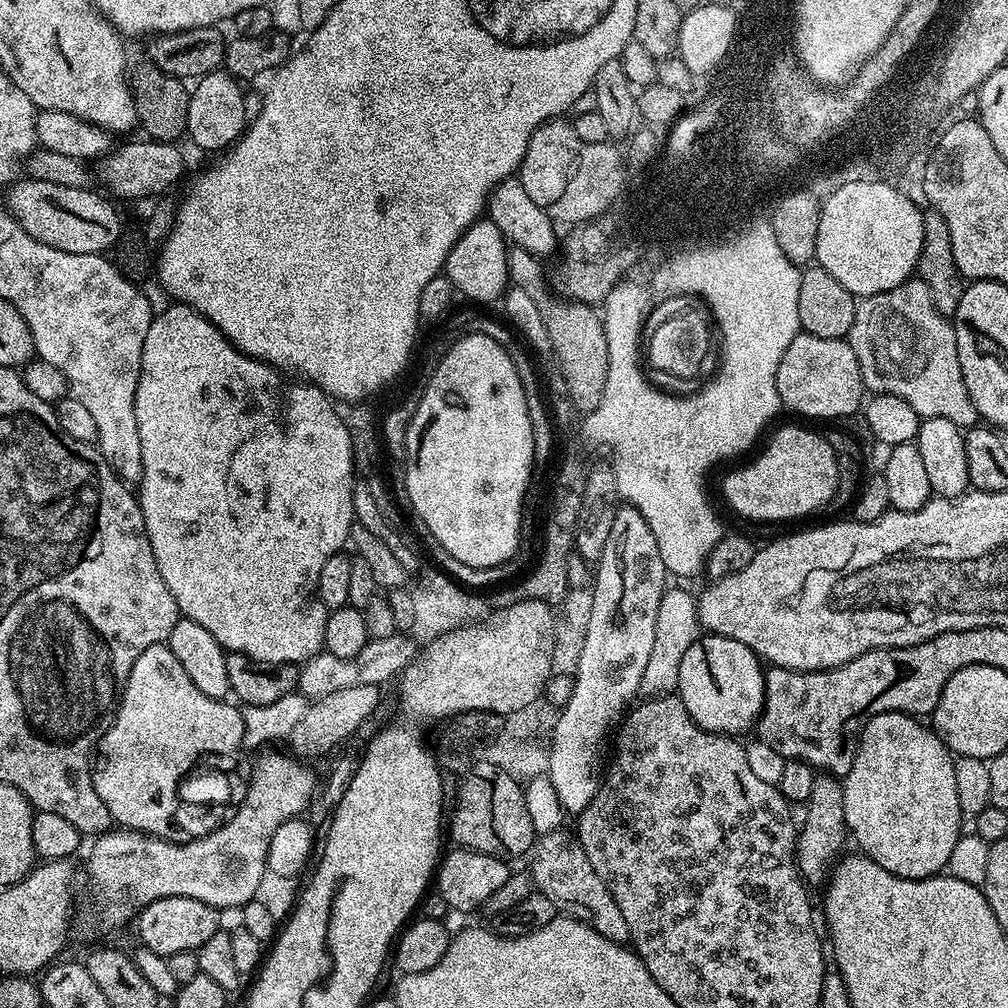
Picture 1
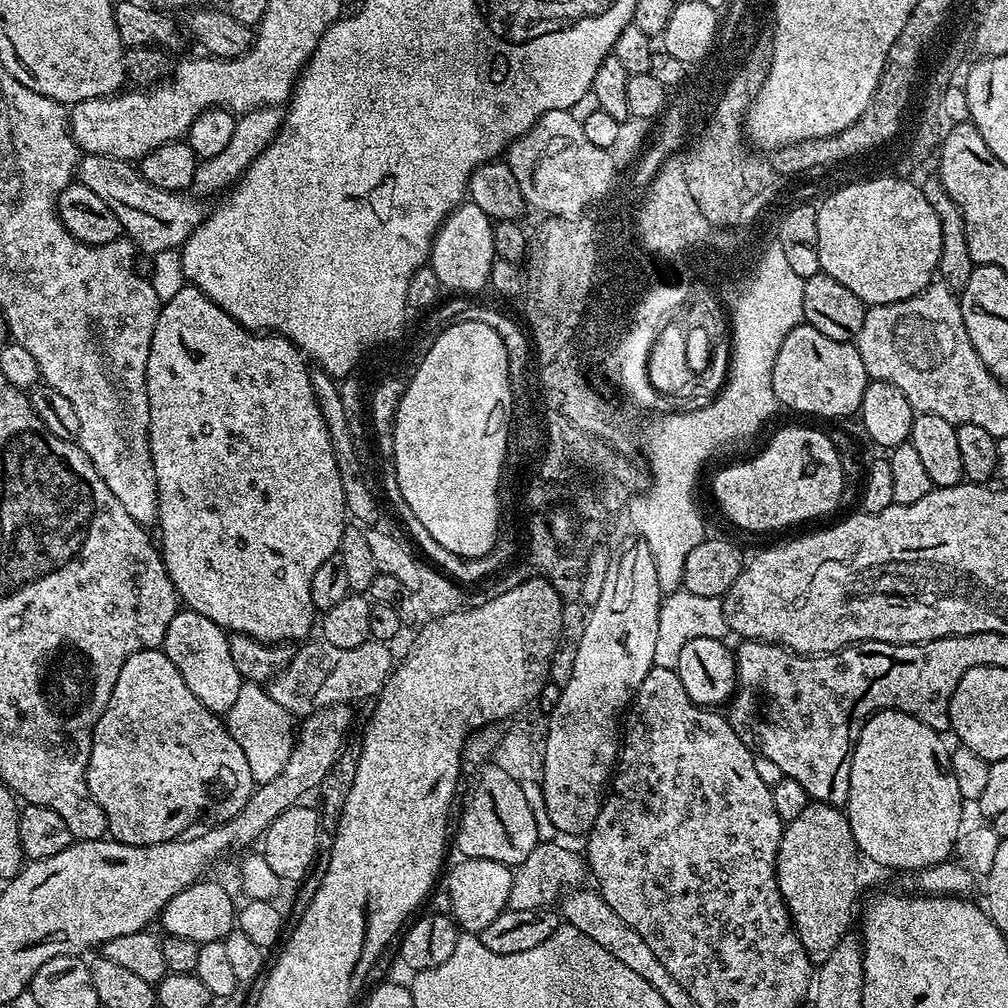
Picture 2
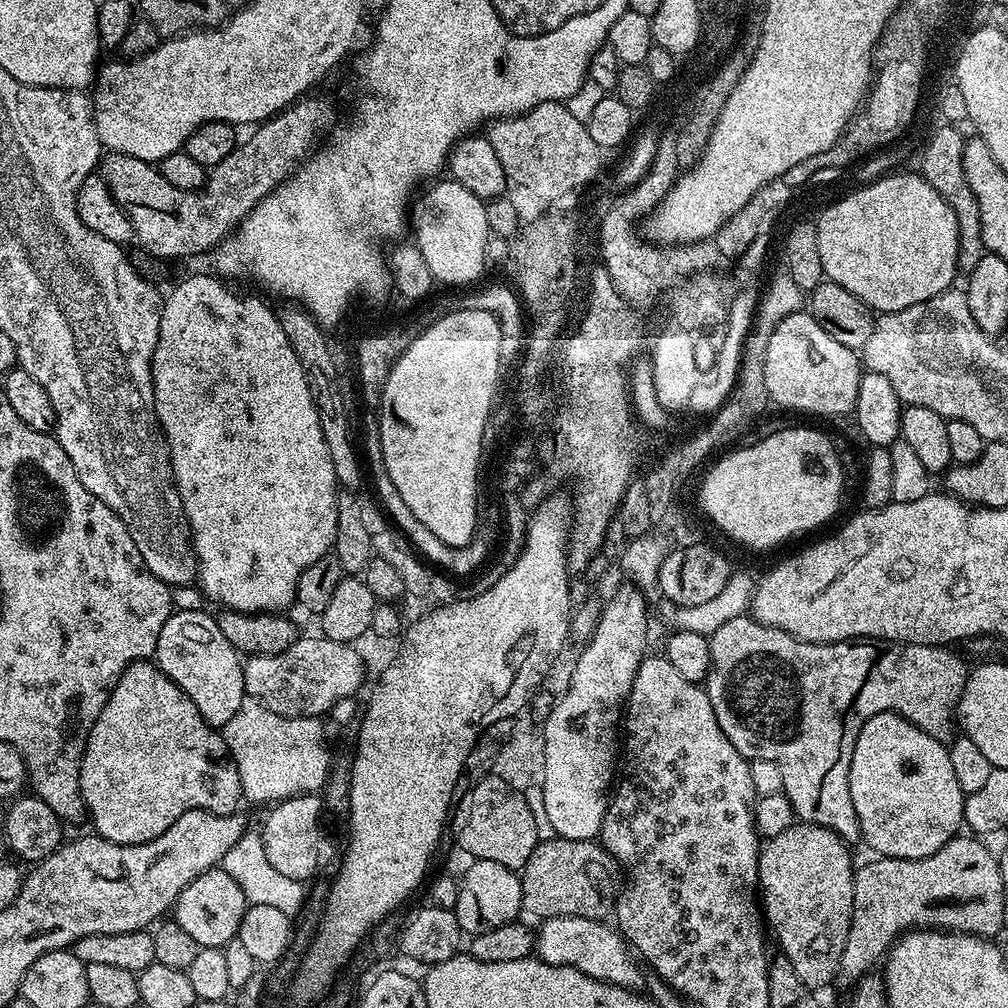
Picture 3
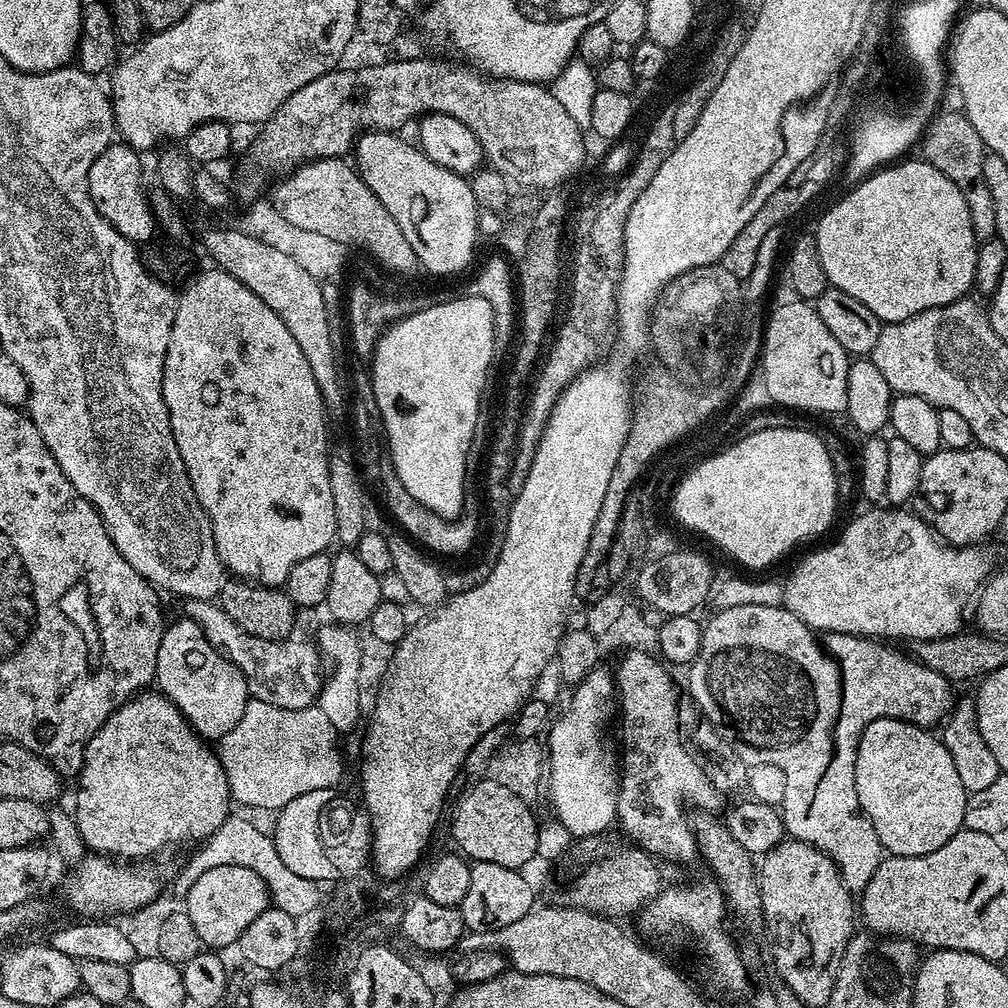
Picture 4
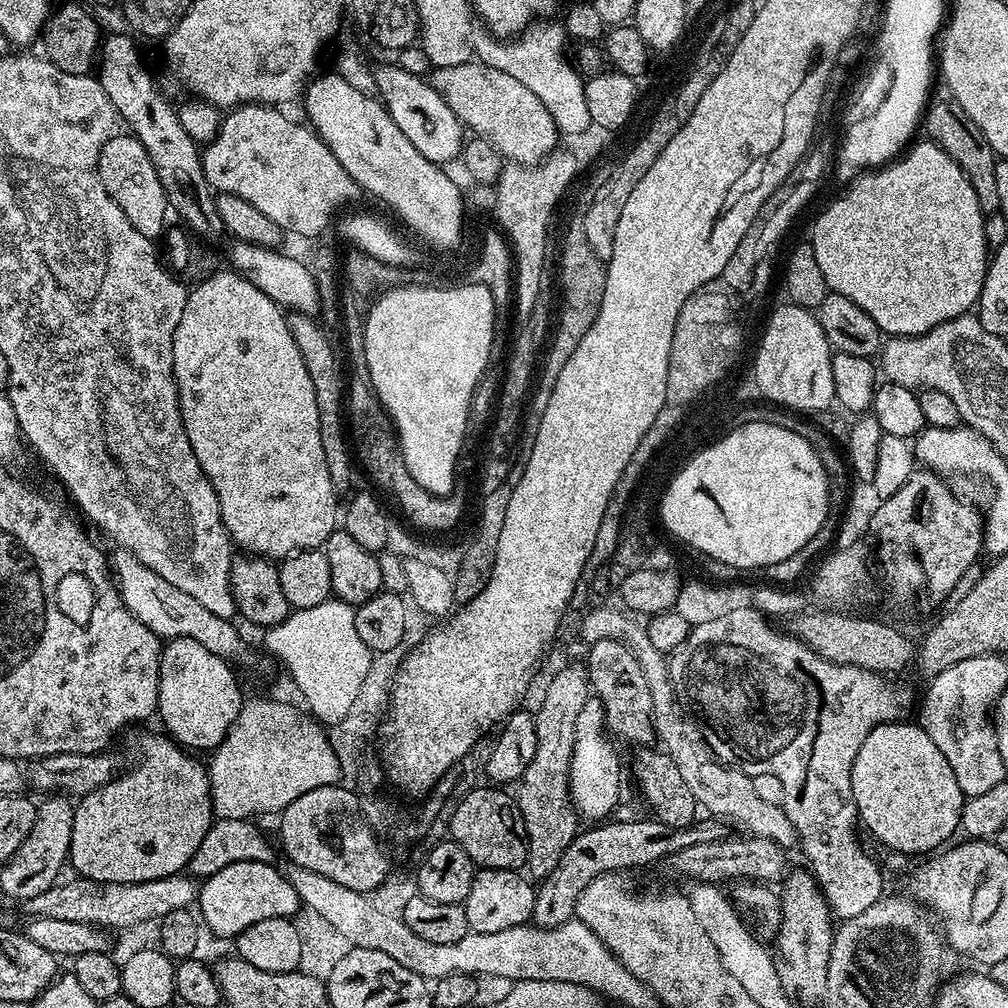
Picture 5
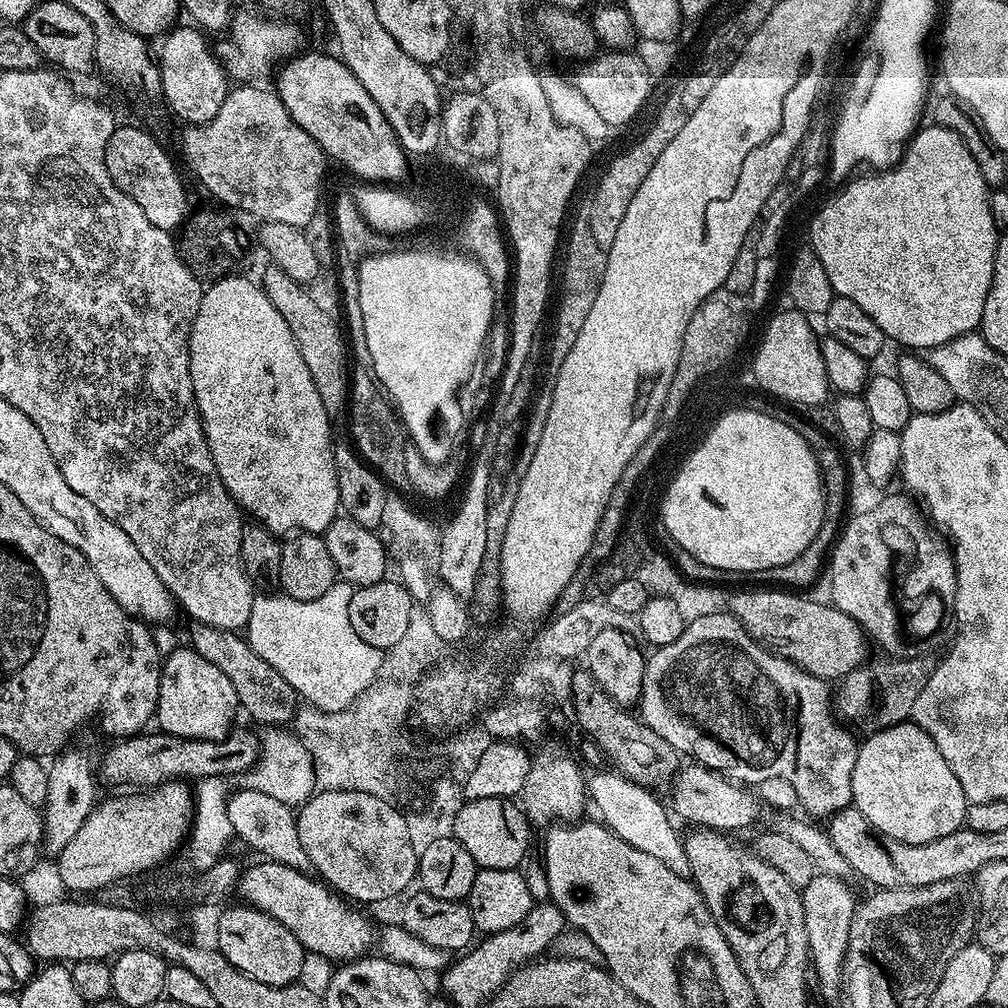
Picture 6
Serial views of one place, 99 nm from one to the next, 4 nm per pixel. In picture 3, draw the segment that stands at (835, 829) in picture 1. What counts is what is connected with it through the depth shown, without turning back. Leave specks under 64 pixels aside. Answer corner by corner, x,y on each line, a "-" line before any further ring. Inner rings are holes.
797,822
790,826
790,830
771,837
760,849
758,892
762,897
763,917
770,925
771,935
773,932
780,943
779,951
793,964
794,972
801,982
813,990
820,990
832,979
837,979
842,950
846,946
846,934
850,934
856,874
848,848
849,845
837,832
817,824

